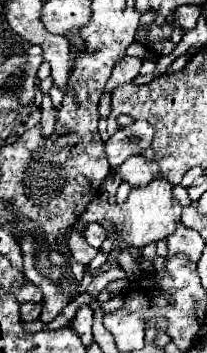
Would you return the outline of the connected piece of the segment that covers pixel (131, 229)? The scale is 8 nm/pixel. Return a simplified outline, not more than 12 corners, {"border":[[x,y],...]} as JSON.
{"border":[[161,177],[113,205],[117,239],[129,249],[175,231],[181,205]]}

